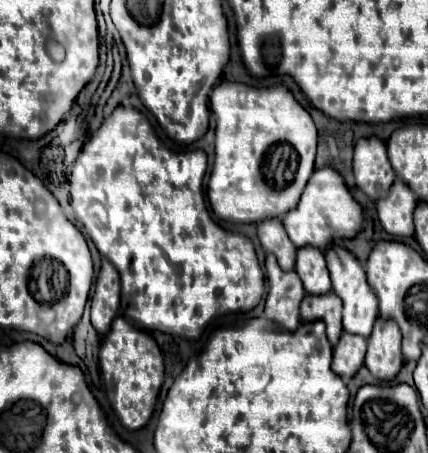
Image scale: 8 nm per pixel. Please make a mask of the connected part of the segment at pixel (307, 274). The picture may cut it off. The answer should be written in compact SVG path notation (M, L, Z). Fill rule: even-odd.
M305 246L297 252L297 266L295 272L299 274L303 288L307 294L321 296L325 292L331 292L331 280L325 264L325 256L321 250Z

